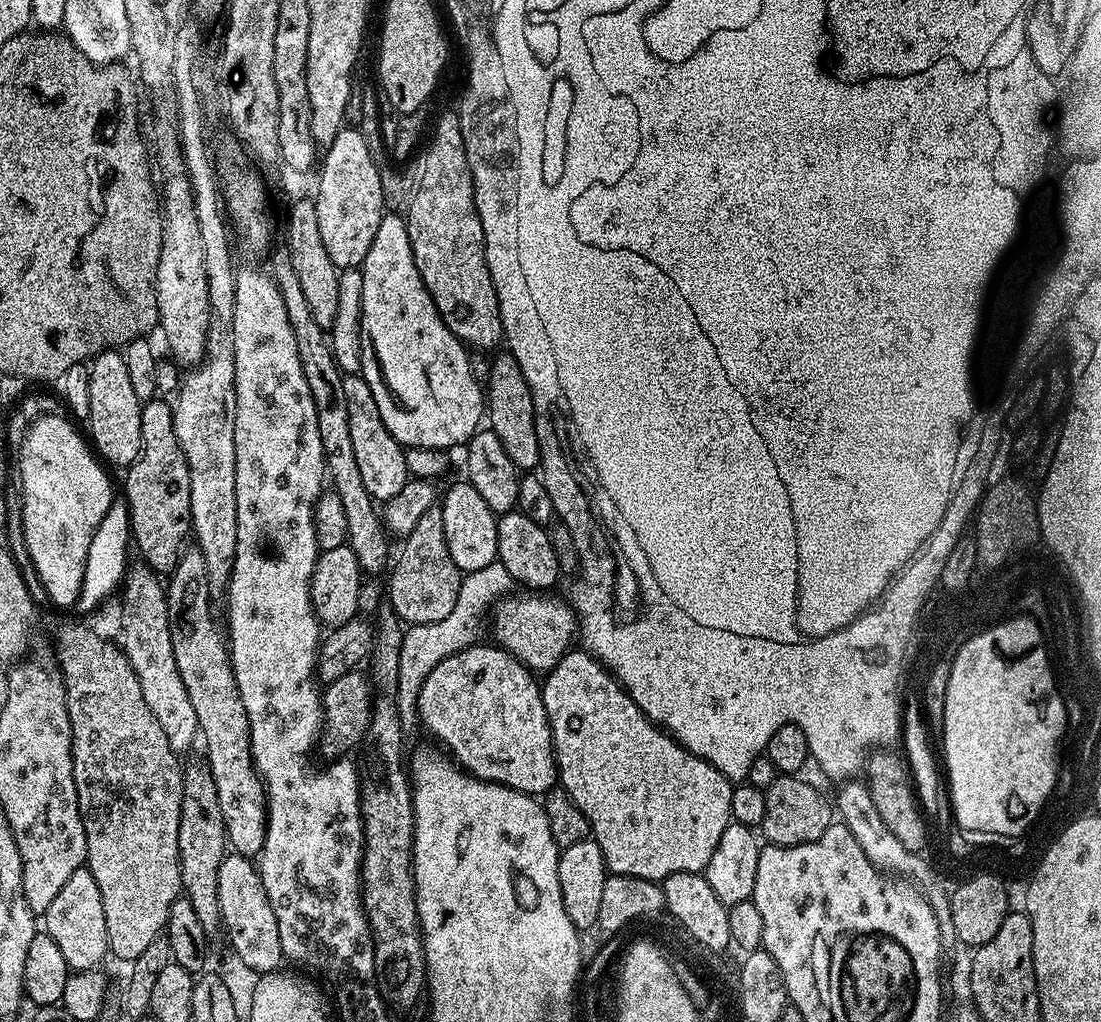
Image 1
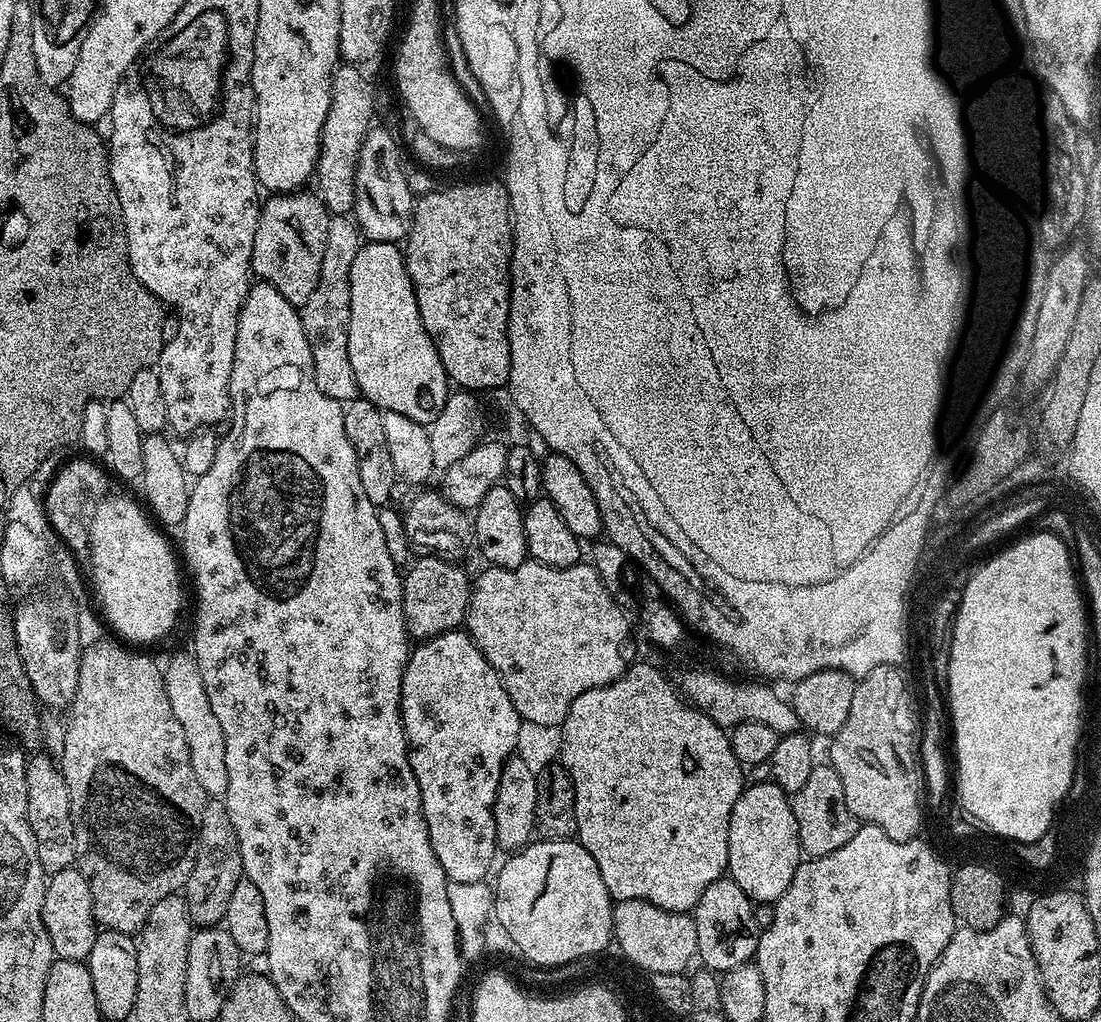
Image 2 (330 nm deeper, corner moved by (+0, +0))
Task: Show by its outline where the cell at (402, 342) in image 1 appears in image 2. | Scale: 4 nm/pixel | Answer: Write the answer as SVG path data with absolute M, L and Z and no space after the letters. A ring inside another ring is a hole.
M386 240L361 243L354 257L354 266L350 266L350 366L354 366L363 399L428 426L447 401L450 381L426 326L422 326L404 257L399 243Z

